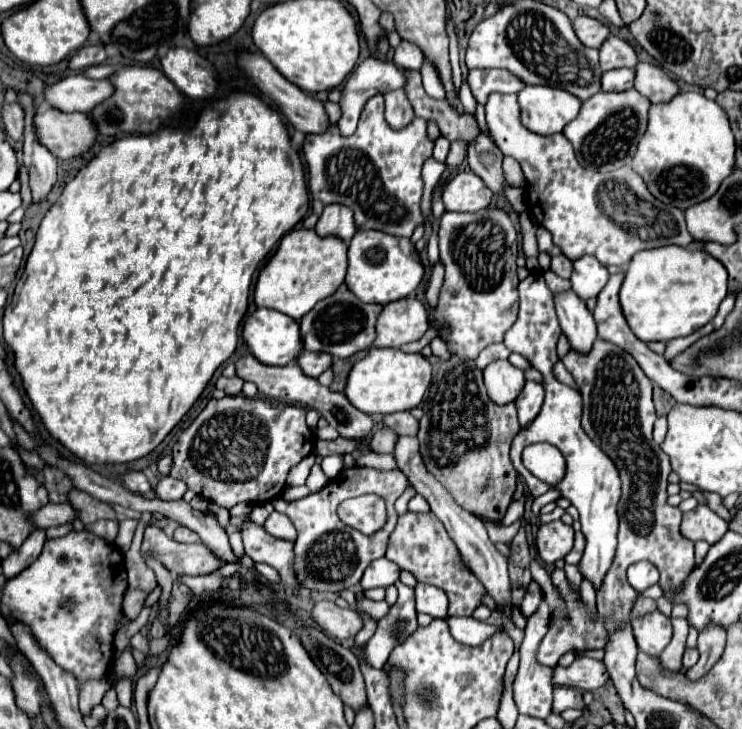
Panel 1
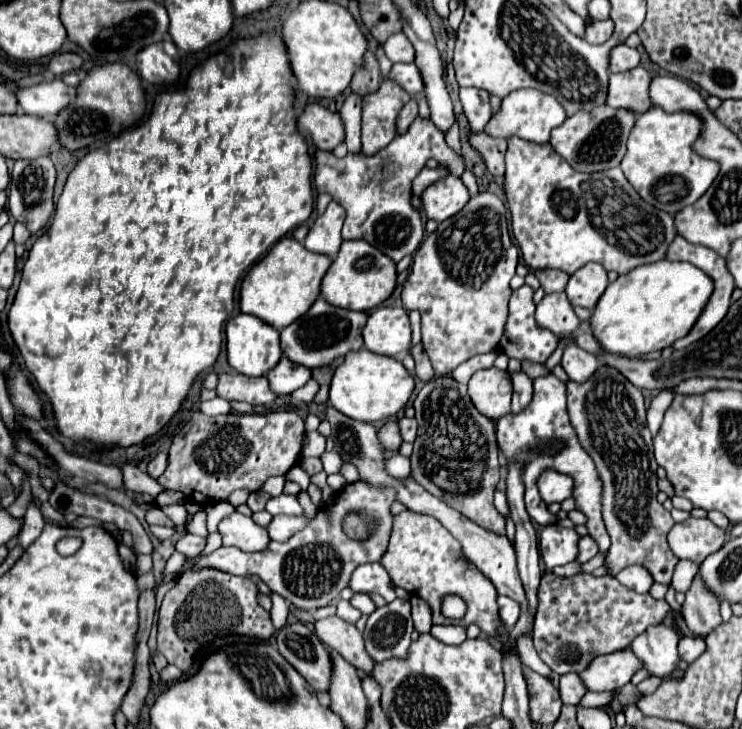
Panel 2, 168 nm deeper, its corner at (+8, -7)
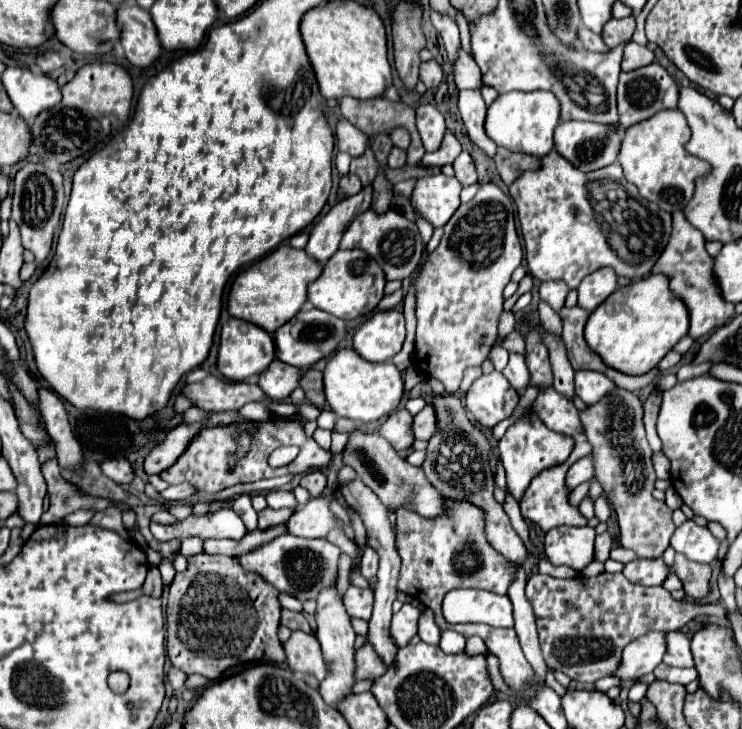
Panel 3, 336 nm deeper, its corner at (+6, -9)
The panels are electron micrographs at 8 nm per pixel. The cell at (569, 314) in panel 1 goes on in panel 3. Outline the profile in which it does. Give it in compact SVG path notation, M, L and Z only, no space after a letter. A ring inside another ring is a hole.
M576 372L576 396L586 404L592 406L600 402L604 396L616 390L616 384L598 372Z

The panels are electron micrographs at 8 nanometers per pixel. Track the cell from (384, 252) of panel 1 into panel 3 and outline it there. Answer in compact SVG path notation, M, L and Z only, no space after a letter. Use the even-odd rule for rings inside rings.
M338 250L322 268L322 274L308 286L308 300L314 308L324 310L336 318L352 320L360 314L372 312L384 296L386 278L380 266L360 250Z

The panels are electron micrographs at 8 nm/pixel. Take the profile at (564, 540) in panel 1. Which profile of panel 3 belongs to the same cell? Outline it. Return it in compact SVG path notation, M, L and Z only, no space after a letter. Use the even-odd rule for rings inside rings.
M560 526L546 534L544 552L556 566L570 566L574 570L586 568L594 560L594 528Z

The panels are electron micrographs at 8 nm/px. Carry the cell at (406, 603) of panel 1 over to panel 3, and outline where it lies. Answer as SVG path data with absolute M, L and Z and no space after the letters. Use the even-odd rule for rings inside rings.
M404 604L404 606L400 608L400 612L394 614L390 632L392 632L392 636L396 638L396 644L398 644L400 648L406 646L412 636L416 636L418 618L420 618L420 610L414 608L412 604Z

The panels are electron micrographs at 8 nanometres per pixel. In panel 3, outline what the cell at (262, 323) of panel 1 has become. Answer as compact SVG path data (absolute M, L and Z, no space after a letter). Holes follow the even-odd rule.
M228 318L222 324L216 368L226 380L242 382L248 376L260 374L264 370L264 366L268 366L272 360L274 360L274 342L272 342L272 336L266 330L262 330L256 324L238 320L238 318Z

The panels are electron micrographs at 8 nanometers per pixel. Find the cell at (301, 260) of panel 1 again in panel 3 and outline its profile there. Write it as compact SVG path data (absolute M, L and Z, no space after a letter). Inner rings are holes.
M282 244L234 278L228 294L228 312L232 318L252 322L272 334L298 314L300 306L306 302L306 288L320 276L320 270L322 266L304 250Z

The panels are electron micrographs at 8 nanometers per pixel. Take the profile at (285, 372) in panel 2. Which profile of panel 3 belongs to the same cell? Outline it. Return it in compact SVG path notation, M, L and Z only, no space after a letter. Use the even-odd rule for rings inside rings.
M272 360L272 364L258 378L258 386L274 402L286 400L290 392L298 386L298 382L300 382L300 370L280 360Z

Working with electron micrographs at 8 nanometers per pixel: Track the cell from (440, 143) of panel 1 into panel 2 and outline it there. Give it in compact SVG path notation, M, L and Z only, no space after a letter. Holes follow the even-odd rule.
M438 164L436 168L424 168L412 182L414 200L420 200L420 194L422 194L430 184L434 184L434 182L446 178L446 176L450 176L450 170L446 170L446 166L442 166L442 164Z

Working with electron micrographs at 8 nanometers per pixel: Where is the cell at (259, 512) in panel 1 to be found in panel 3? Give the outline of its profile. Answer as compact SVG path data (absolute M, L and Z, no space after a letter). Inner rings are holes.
M266 508L258 514L258 528L268 528L268 526L274 526L274 524L282 524L286 522L286 518L292 516L294 510L290 508L280 508L280 510L274 510L274 508Z

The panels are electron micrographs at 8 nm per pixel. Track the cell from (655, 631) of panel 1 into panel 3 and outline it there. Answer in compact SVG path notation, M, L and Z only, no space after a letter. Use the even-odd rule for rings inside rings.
M670 632L668 634L668 650L664 654L664 664L680 666L680 668L692 668L694 666L694 658L690 652L690 640L682 632Z

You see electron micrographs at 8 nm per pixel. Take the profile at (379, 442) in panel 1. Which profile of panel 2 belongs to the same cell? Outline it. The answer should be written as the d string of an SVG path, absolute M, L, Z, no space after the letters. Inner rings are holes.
M394 420L386 422L380 430L378 430L378 440L382 444L382 448L386 448L386 452L398 452L400 444L402 444L402 436L398 432L398 424Z

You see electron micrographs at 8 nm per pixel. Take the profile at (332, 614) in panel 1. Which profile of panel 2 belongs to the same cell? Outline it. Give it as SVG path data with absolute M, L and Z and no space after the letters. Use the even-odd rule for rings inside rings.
M328 616L328 618L314 622L314 632L326 644L326 648L342 654L346 662L350 662L358 670L372 672L374 662L366 654L364 638L356 630L354 624L338 618L338 616Z

